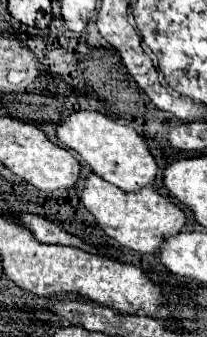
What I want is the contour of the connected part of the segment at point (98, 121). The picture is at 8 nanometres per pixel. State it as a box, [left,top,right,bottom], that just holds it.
[57,112,157,190]

